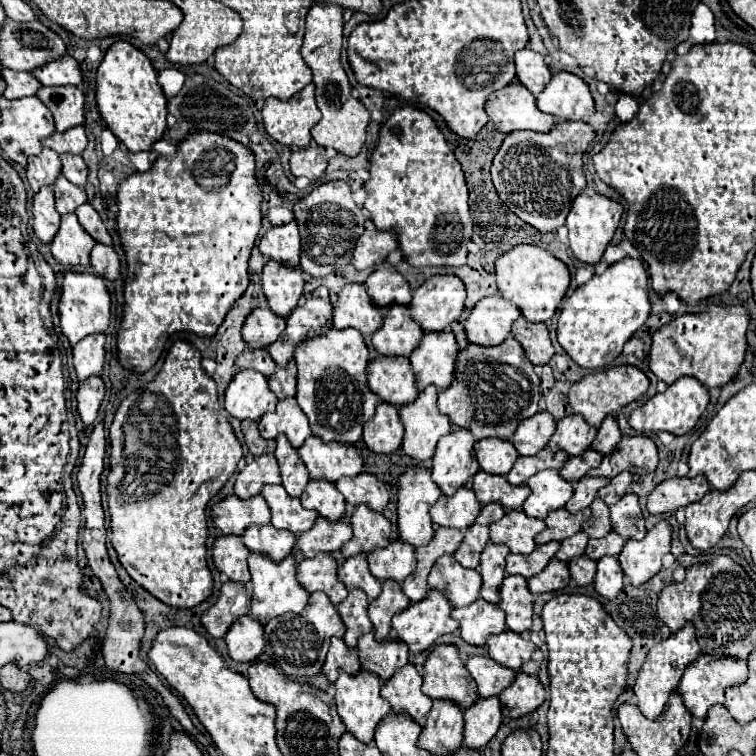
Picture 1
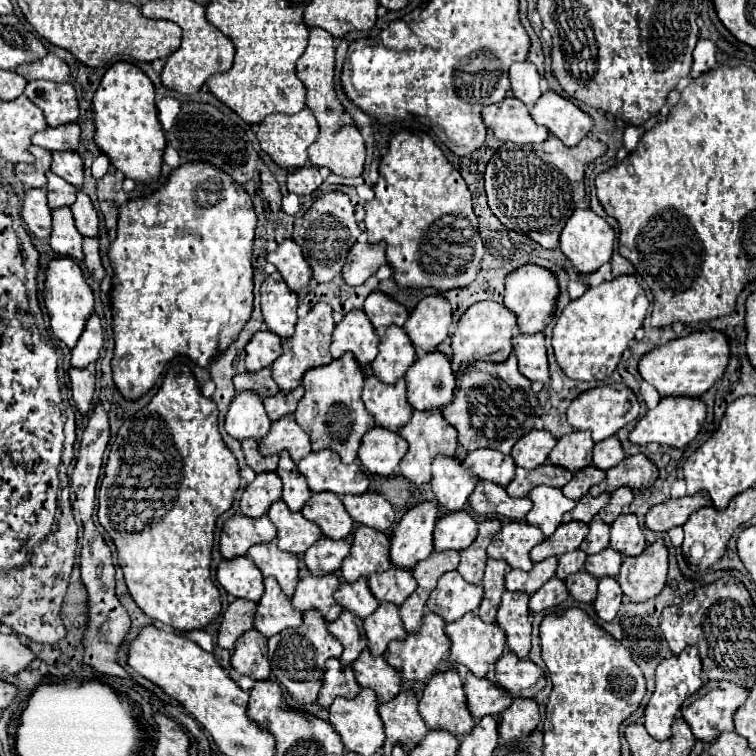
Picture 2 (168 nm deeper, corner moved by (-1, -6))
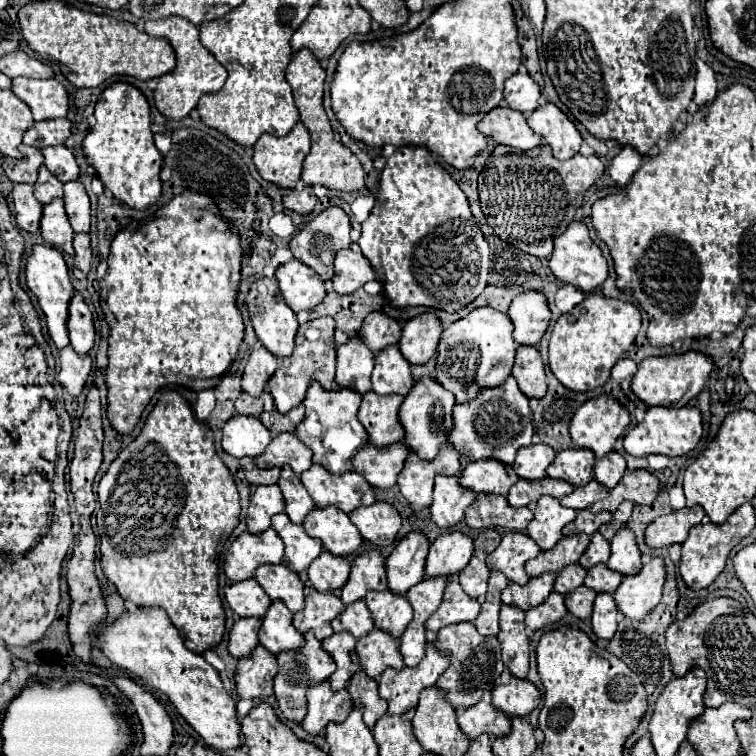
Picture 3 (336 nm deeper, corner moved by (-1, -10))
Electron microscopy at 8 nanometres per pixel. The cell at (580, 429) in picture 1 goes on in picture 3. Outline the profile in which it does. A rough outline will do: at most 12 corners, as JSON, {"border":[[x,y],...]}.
{"border":[[588,449],[560,451],[548,477],[582,487],[594,479]]}

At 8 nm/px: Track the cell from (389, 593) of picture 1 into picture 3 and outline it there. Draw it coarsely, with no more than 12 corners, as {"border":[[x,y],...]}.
{"border":[[374,629],[356,643],[360,667],[378,679],[404,669],[398,641]]}

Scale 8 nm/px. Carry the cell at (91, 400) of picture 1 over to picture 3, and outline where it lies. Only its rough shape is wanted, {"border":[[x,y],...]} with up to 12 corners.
{"border":[[60,349],[58,383],[80,395],[92,369],[88,355]]}

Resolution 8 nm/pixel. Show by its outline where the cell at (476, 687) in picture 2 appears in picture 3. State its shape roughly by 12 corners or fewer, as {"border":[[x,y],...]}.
{"border":[[492,705],[458,711],[458,727],[470,741],[488,733],[508,735],[510,719]]}

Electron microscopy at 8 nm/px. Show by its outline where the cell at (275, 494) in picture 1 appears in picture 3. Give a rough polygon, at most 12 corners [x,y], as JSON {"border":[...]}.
{"border":[[286,513],[272,517],[272,529],[286,545],[282,563],[294,573],[306,571],[322,553]]}

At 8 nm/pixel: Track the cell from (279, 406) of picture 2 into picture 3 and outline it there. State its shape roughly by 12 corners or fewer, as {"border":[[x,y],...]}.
{"border":[[298,405],[286,415],[276,409],[262,413],[260,421],[276,437],[294,433],[304,407]]}

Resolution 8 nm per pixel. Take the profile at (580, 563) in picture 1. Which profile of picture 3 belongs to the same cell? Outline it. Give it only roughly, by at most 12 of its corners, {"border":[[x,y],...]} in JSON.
{"border":[[582,585],[566,599],[568,611],[586,621],[592,615],[594,593]]}

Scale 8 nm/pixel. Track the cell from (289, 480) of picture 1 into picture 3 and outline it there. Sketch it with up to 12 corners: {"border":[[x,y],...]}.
{"border":[[282,467],[278,487],[286,515],[302,525],[314,501],[300,477]]}

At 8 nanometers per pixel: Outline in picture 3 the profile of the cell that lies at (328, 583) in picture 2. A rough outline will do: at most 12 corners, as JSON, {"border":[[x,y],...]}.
{"border":[[312,591],[294,613],[300,633],[318,641],[332,635],[330,621],[344,605],[334,593]]}

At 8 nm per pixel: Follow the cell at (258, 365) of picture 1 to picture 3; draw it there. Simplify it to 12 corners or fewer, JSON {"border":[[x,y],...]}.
{"border":[[242,393],[236,401],[236,413],[260,417],[272,411],[270,393],[250,397]]}

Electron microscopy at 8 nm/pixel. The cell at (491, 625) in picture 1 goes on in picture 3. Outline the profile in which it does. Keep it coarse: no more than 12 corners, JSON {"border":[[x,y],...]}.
{"border":[[472,623],[440,629],[450,655],[436,687],[454,709],[476,705],[500,683],[496,637]]}

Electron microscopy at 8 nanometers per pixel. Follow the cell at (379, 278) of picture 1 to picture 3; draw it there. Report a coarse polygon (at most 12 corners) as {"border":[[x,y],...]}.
{"border":[[384,313],[364,319],[358,335],[372,353],[396,345],[402,327]]}

